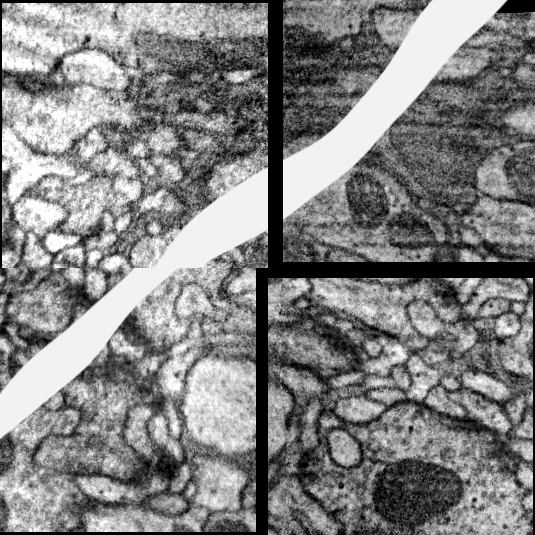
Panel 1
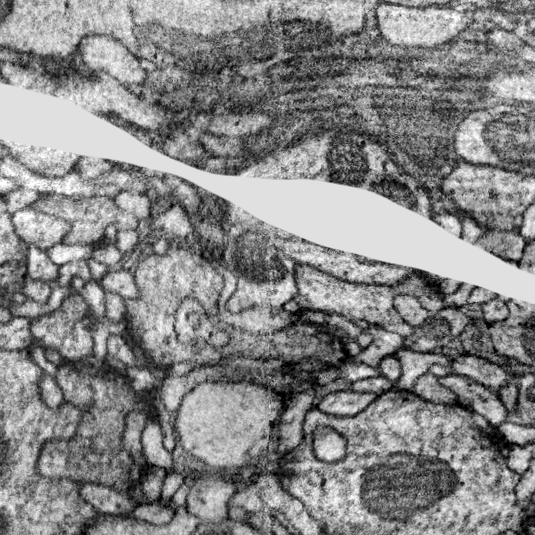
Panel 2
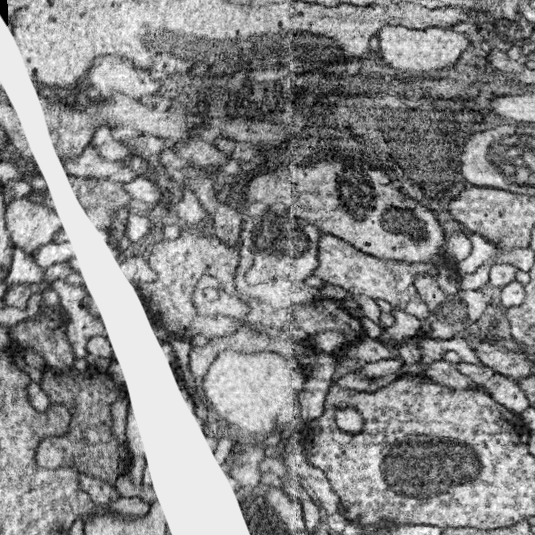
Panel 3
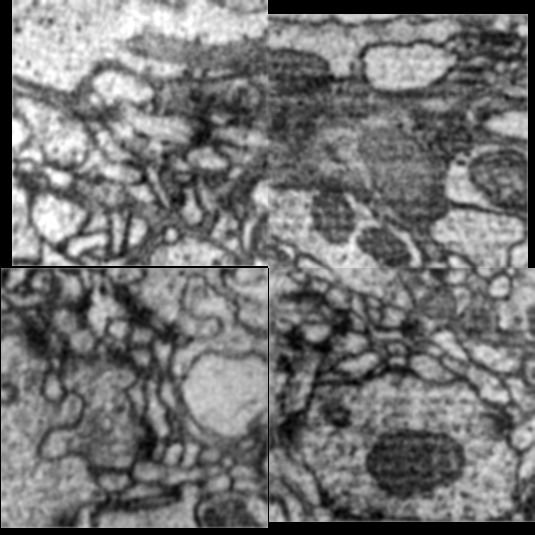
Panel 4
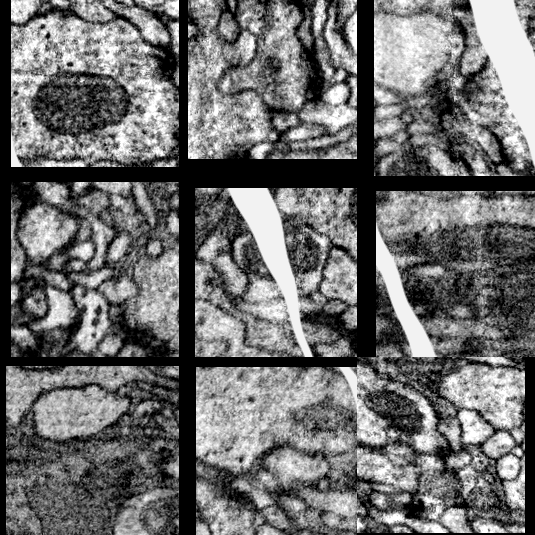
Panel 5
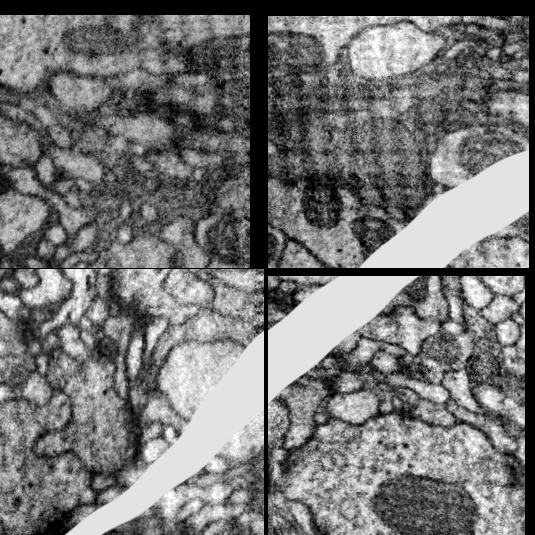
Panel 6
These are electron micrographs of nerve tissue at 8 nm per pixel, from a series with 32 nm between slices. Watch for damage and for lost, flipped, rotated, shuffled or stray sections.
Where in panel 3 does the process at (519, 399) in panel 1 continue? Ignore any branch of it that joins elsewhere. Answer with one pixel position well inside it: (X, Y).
(531, 386)

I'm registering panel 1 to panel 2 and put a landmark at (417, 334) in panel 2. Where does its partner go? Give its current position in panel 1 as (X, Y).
(428, 347)

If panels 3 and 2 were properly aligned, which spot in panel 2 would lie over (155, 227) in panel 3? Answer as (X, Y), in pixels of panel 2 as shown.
(142, 240)

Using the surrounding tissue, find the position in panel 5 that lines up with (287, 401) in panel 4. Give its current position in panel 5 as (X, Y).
(463, 62)

